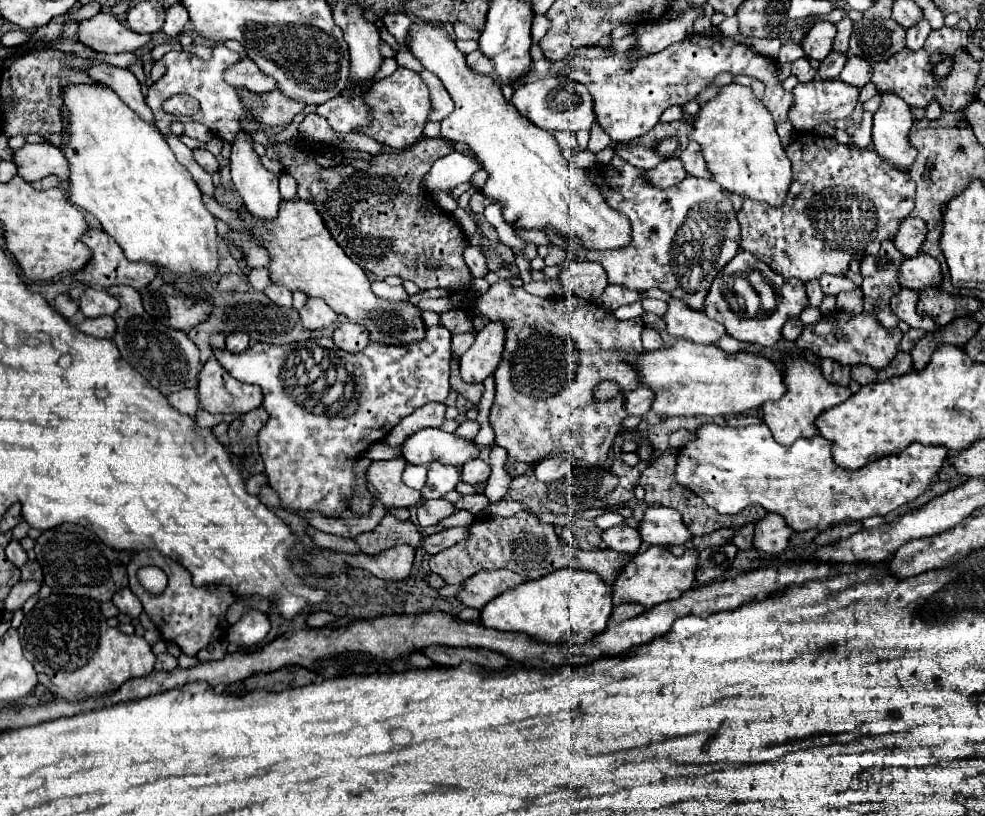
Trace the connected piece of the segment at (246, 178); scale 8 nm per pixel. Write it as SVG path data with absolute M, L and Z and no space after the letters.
M239 136L237 142L233 142L233 150L231 150L231 178L235 184L235 190L239 192L239 196L243 198L245 208L257 218L257 220L275 220L279 214L279 204L281 204L281 196L279 196L279 178L265 170L259 162L259 156L255 154L253 146L251 146L251 138L247 136Z

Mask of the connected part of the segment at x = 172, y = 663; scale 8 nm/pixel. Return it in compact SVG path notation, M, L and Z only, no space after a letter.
M165 652L165 654L159 654L159 656L157 656L155 670L173 670L175 666L177 666L177 658L173 658L169 652Z

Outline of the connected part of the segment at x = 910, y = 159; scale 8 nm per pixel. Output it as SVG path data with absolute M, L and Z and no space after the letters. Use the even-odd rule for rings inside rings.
M885 92L873 116L873 148L883 162L901 172L907 172L917 158L917 150L909 142L911 124L913 114L909 106L893 92Z

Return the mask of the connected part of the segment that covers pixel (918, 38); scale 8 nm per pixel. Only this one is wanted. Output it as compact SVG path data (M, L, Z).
M923 16L913 28L909 28L909 34L907 34L907 46L911 50L919 50L927 38L927 34L931 32L931 26L927 22L927 18Z

